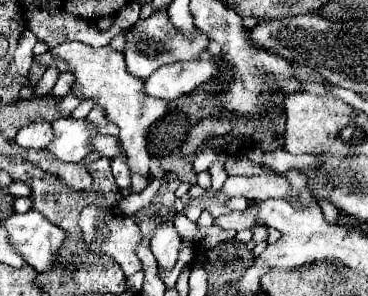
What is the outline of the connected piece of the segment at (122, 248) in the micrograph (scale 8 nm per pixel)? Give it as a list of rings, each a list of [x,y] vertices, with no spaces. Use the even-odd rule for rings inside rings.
[[[112,217],[106,225],[110,227],[110,237],[98,243],[100,251],[110,255],[122,267],[126,277],[132,277],[142,269],[142,263],[136,255],[136,247],[142,241],[140,227],[132,217]]]

